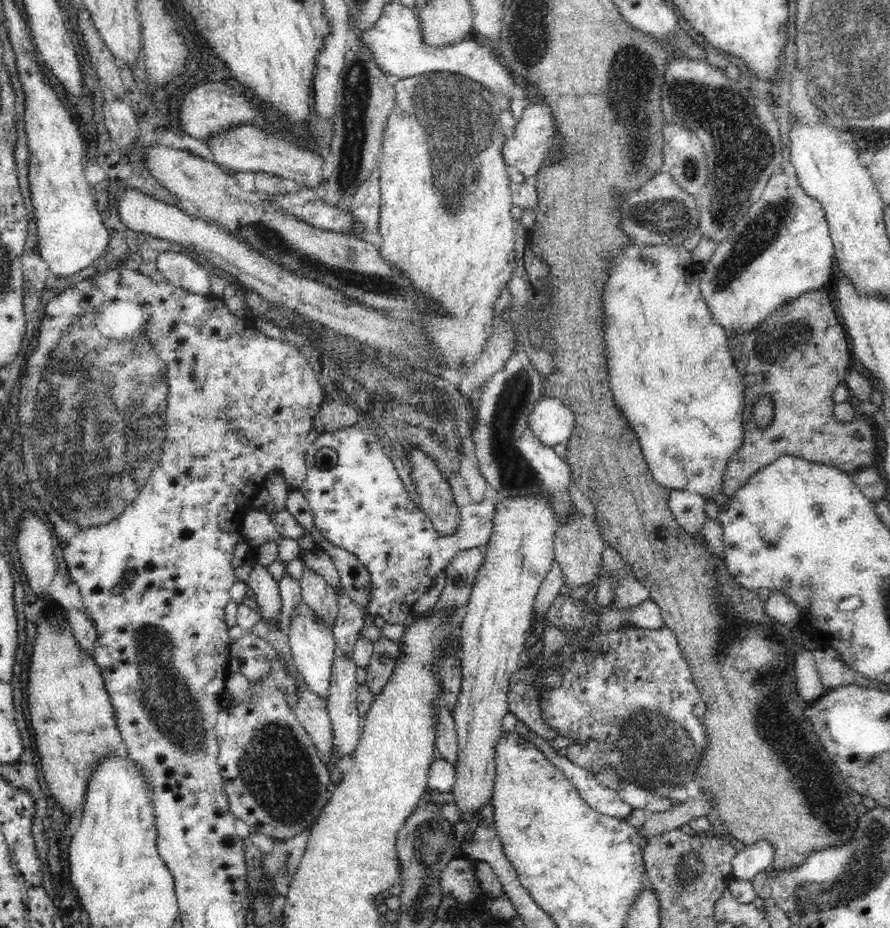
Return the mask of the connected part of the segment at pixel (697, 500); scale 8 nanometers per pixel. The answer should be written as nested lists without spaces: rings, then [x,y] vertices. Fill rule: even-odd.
[[[674,490],[669,492],[669,507],[681,527],[696,537],[702,537],[700,531],[706,520],[705,498],[694,491]]]

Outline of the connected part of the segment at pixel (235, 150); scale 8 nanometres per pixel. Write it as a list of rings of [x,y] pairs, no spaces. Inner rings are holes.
[[[242,124],[230,130],[222,131],[222,134],[213,135],[206,145],[212,151],[214,161],[223,168],[236,172],[264,172],[279,178],[294,180],[300,187],[318,188],[324,180],[323,164],[324,159],[319,153],[312,150],[303,150],[291,142],[283,140],[280,135],[267,132],[253,124]]]

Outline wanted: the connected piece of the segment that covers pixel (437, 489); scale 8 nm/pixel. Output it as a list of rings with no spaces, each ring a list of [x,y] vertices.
[[[418,446],[411,447],[408,460],[410,476],[420,497],[421,508],[440,536],[452,536],[459,522],[459,509],[448,480],[440,473],[433,458]]]

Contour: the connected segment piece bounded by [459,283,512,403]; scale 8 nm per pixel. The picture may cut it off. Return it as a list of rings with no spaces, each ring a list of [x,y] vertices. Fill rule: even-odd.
[[[508,283],[506,287],[500,292],[500,296],[494,303],[494,318],[493,318],[493,333],[489,336],[489,339],[483,346],[481,355],[471,364],[470,370],[468,370],[467,377],[464,378],[462,386],[460,386],[460,393],[466,398],[464,403],[472,400],[472,403],[476,403],[478,400],[475,398],[474,391],[479,389],[479,386],[495,372],[502,370],[505,362],[511,357],[512,354],[512,327],[508,327],[508,324],[500,317],[504,308],[506,308],[512,300],[512,294],[508,289]]]

